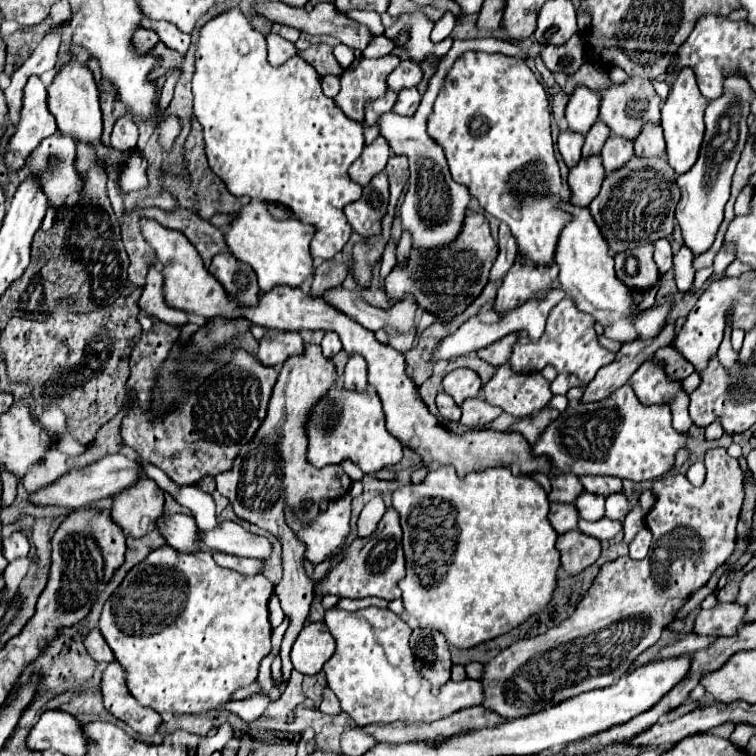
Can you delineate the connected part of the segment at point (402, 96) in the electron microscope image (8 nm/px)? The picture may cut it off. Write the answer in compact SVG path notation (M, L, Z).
M401 89L397 93L397 103L393 105L393 113L397 115L415 115L417 107L419 107L419 93L417 89Z

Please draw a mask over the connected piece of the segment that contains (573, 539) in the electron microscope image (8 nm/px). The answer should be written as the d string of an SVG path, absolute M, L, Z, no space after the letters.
M577 529L559 535L557 549L561 553L561 567L569 575L579 575L601 555L601 543L595 537L579 533Z

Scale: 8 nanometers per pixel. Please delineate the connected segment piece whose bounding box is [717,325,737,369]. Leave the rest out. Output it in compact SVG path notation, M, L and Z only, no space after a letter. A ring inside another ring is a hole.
M727 325L727 329L725 329L725 337L723 337L723 341L721 341L721 347L719 347L719 351L717 351L717 359L729 369L733 363L735 363L735 359L737 359L737 353L731 349L731 325Z

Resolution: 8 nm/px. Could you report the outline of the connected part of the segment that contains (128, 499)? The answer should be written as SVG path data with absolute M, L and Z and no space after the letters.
M139 477L135 485L113 497L111 517L131 537L143 537L155 529L155 521L163 515L165 491L147 477Z

